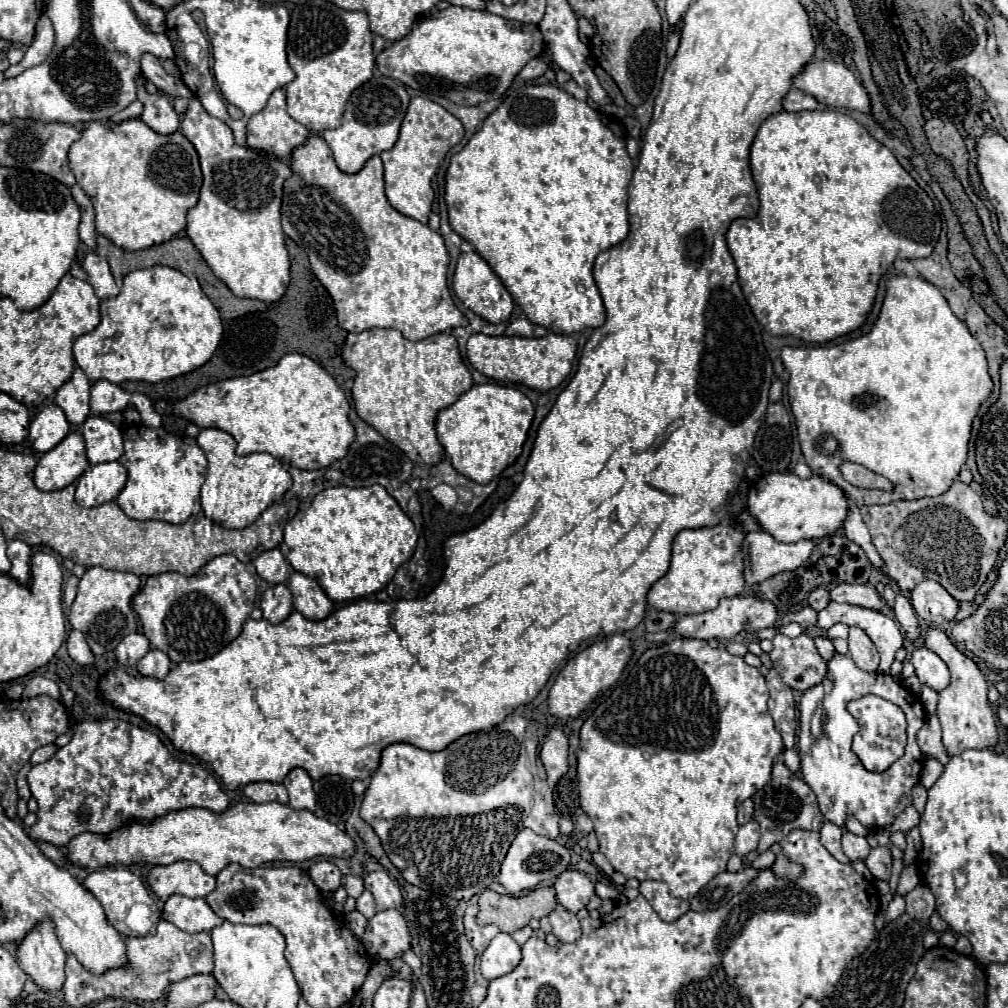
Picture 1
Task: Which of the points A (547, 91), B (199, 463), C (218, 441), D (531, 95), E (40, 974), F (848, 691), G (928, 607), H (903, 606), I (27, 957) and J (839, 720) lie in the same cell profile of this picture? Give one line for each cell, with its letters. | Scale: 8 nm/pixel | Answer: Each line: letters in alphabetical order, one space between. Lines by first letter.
A D
B
C
E I
F J
G
H

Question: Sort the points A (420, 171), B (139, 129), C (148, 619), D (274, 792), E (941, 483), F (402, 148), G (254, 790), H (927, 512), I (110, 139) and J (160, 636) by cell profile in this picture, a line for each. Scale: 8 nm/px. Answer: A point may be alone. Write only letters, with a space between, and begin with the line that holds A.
A F
B I
C J
D G
E
H

